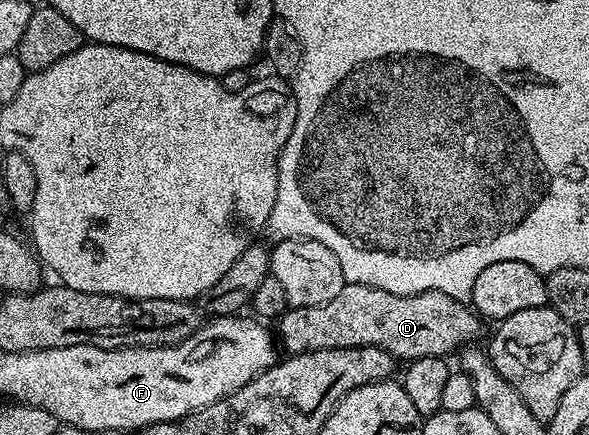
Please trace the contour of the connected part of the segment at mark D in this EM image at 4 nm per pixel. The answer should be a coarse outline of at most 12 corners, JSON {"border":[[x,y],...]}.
{"border":[[348,282],[284,310],[288,355],[372,346],[454,355],[481,319],[445,292]]}

